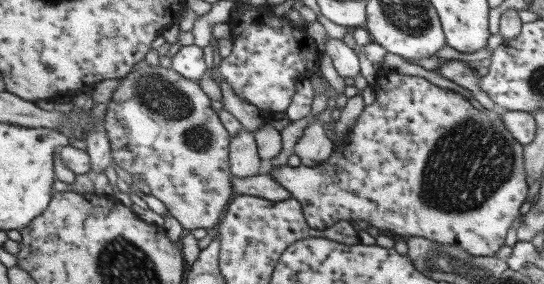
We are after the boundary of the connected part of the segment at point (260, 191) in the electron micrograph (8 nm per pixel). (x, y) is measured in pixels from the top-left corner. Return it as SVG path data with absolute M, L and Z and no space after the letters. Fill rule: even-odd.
M269 173L253 175L251 177L235 177L233 175L233 190L238 195L245 194L267 199L281 201L291 197L292 194L280 185Z

